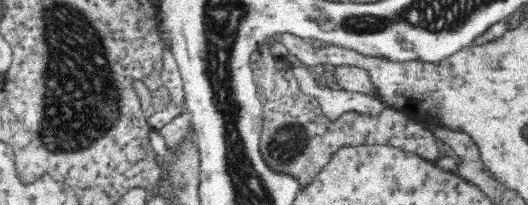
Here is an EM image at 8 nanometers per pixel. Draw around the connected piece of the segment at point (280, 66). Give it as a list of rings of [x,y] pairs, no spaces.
[[[270,42],[262,44],[253,53],[250,64],[258,98],[263,107],[259,144],[262,159],[272,172],[296,180],[300,189],[312,183],[330,161],[330,157],[340,148],[388,144],[435,163],[440,157],[440,149],[433,134],[404,112],[386,108],[378,119],[374,119],[372,116],[350,111],[342,114],[336,121],[330,121],[322,112],[318,101],[300,90],[289,63],[273,55]]]

